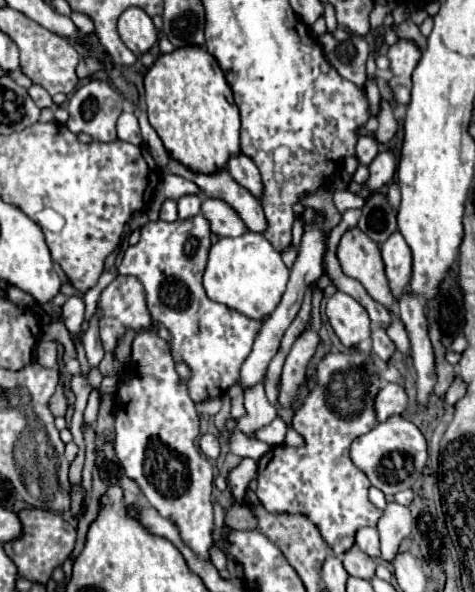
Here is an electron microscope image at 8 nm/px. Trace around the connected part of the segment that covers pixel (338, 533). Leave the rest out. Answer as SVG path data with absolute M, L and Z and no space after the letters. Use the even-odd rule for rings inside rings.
M353 349L349 353L341 353L341 351L327 353L317 363L315 375L317 375L315 387L309 389L309 393L303 397L301 407L295 409L293 415L293 429L303 437L303 445L271 447L271 451L259 459L259 469L257 469L259 485L255 493L269 511L303 511L303 515L307 515L319 527L323 539L327 539L327 543L335 547L337 553L341 553L353 545L353 535L359 527L365 525L375 527L381 515L381 511L373 507L367 497L367 489L371 487L367 475L363 475L363 471L359 471L349 457L349 445L359 435L371 431L377 425L375 397L379 393L379 375L371 353L363 349Z

